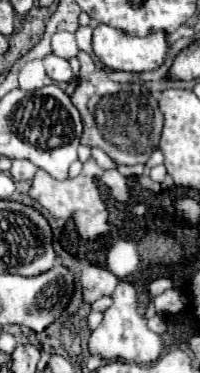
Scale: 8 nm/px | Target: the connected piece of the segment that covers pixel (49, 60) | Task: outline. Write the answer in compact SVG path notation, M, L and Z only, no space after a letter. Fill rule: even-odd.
M47 55L43 59L45 63L45 69L47 69L47 75L53 79L53 81L71 81L73 77L73 71L71 71L71 65L67 59L63 57L57 57L57 55Z

